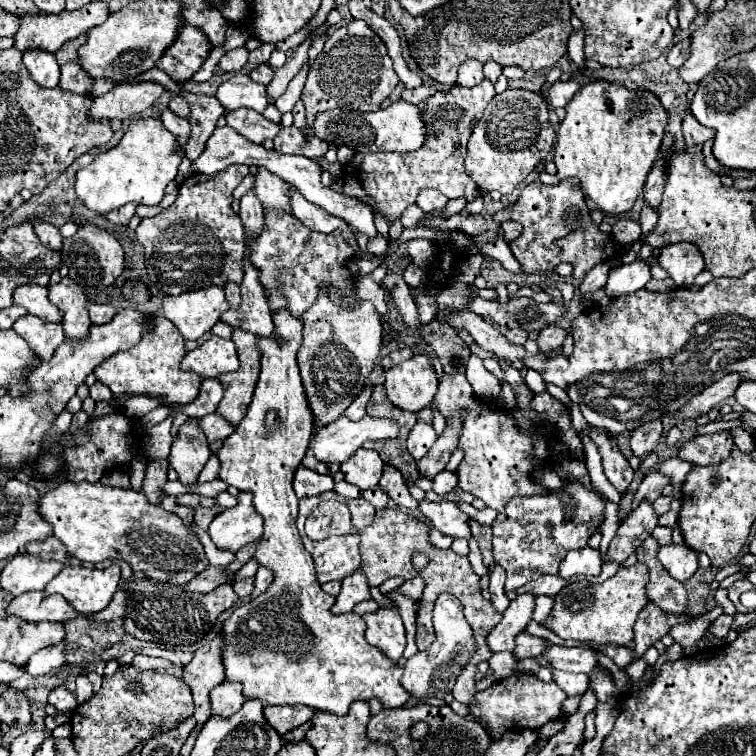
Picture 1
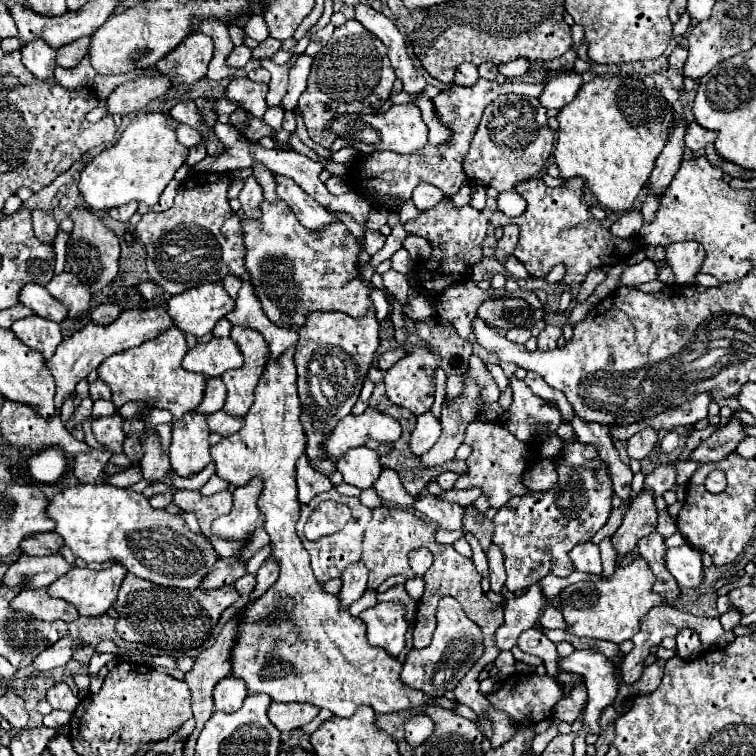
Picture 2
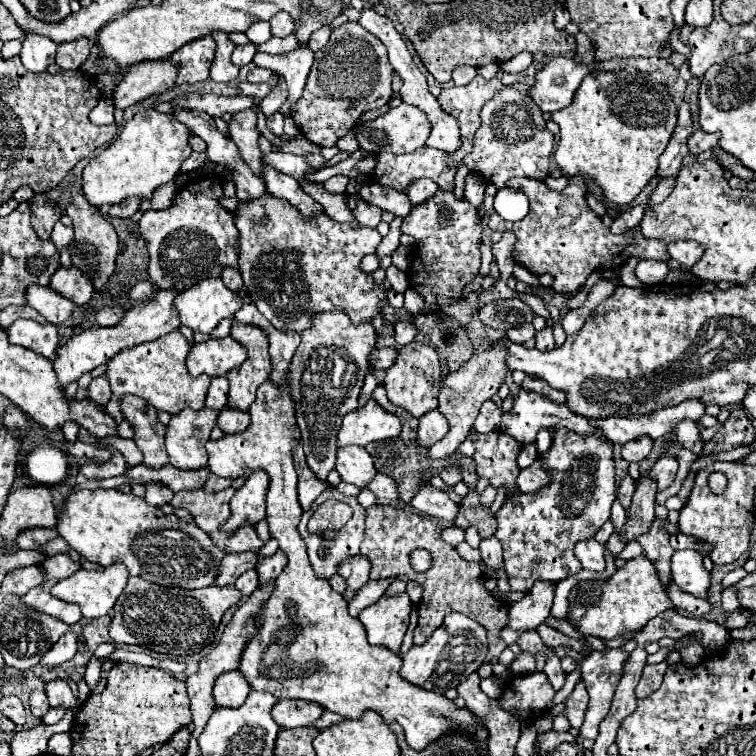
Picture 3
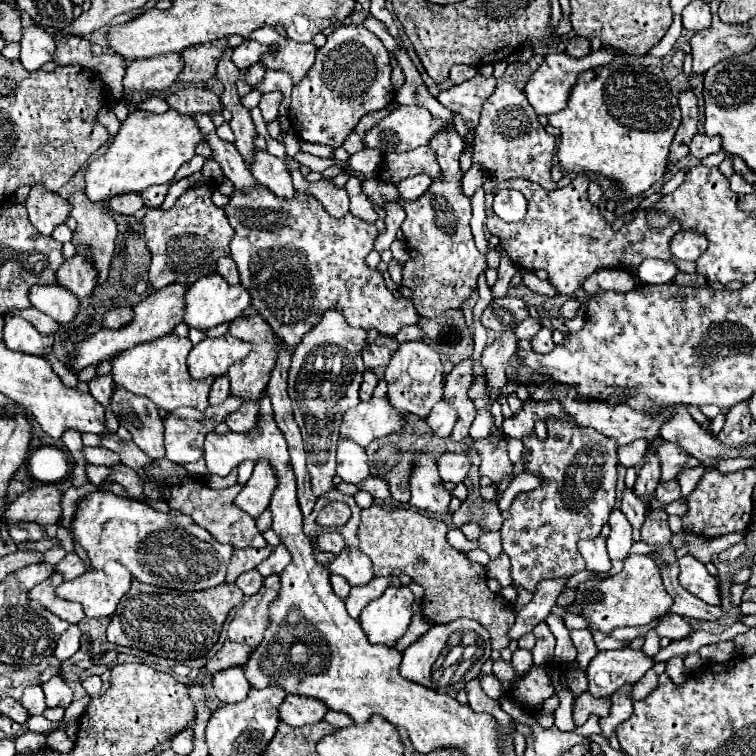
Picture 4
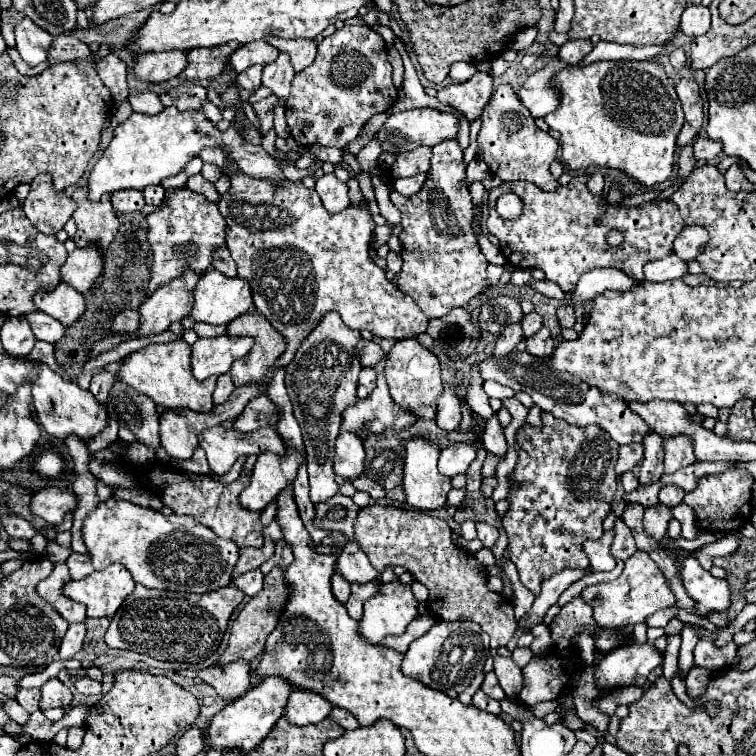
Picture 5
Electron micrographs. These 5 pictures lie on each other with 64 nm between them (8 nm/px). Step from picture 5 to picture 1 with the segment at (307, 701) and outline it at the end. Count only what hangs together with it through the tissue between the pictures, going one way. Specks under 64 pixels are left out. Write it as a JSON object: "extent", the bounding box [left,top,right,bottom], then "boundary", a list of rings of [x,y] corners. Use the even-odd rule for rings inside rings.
{"extent":[264,706,314,736],"boundary":[[[266,706],[264,708],[264,718],[280,736],[294,730],[300,724],[306,724],[312,718],[312,714],[314,710],[308,706]]]}

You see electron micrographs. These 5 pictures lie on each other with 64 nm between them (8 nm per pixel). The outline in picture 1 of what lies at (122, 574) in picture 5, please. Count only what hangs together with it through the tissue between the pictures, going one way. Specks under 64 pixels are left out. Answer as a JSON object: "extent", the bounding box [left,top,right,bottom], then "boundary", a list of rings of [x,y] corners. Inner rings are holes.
{"extent":[42,566,120,614],"boundary":[[[64,566],[42,592],[64,596],[78,614],[94,614],[106,608],[118,590],[120,568],[108,566],[104,570],[88,566]]]}

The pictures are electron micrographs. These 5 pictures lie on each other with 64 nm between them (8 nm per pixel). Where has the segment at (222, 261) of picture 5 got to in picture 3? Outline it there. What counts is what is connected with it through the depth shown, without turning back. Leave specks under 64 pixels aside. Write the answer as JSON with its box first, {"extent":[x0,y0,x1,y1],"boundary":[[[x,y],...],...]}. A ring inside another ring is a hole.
{"extent":[222,268,244,292],"boundary":[[[224,268],[222,282],[226,284],[226,288],[232,288],[232,292],[240,292],[240,288],[244,286],[240,272],[236,272],[234,268]]]}

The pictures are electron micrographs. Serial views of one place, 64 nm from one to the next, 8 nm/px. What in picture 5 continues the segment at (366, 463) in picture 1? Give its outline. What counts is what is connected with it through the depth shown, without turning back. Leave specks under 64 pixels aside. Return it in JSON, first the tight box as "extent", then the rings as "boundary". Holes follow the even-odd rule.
{"extent":[334,430,364,480],"boundary":[[[342,430],[336,438],[336,456],[334,456],[334,472],[346,480],[354,480],[354,476],[364,474],[364,446],[358,436]]]}

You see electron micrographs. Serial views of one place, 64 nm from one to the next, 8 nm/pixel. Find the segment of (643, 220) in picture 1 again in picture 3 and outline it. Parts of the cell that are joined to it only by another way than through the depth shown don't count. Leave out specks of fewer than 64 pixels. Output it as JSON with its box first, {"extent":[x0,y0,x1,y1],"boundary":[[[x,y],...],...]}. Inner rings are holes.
{"extent":[648,178,674,208],"boundary":[[[670,178],[670,180],[662,180],[658,186],[656,186],[656,190],[650,194],[650,198],[648,198],[648,208],[652,208],[652,206],[656,206],[656,204],[660,204],[668,194],[670,194],[670,188],[674,186],[674,178]]]}

